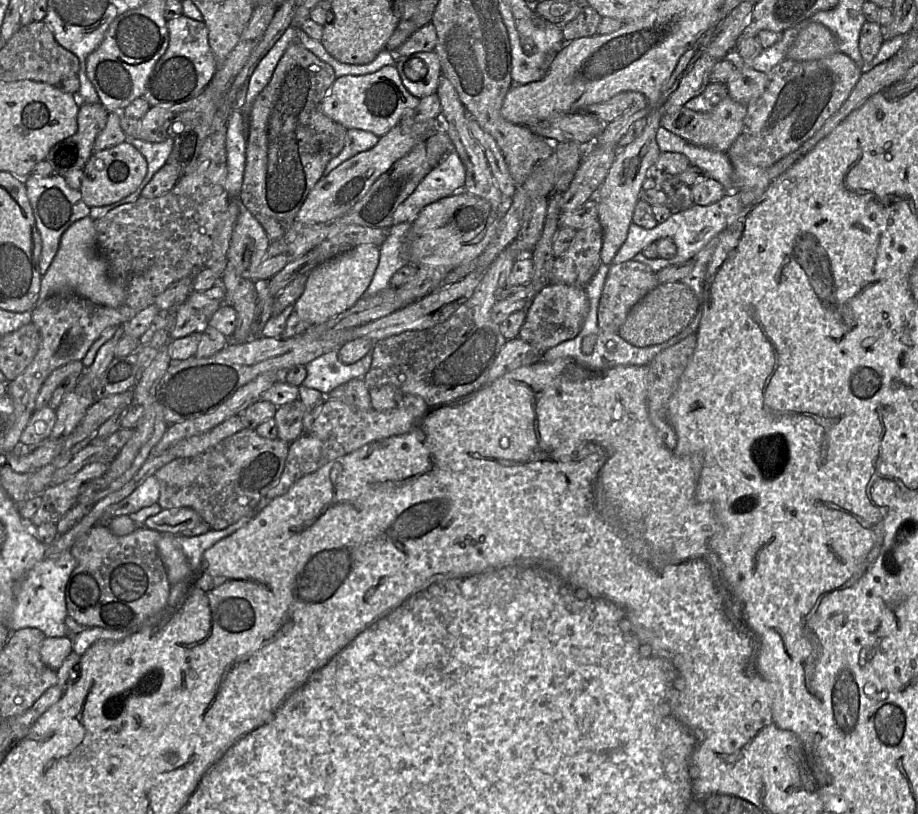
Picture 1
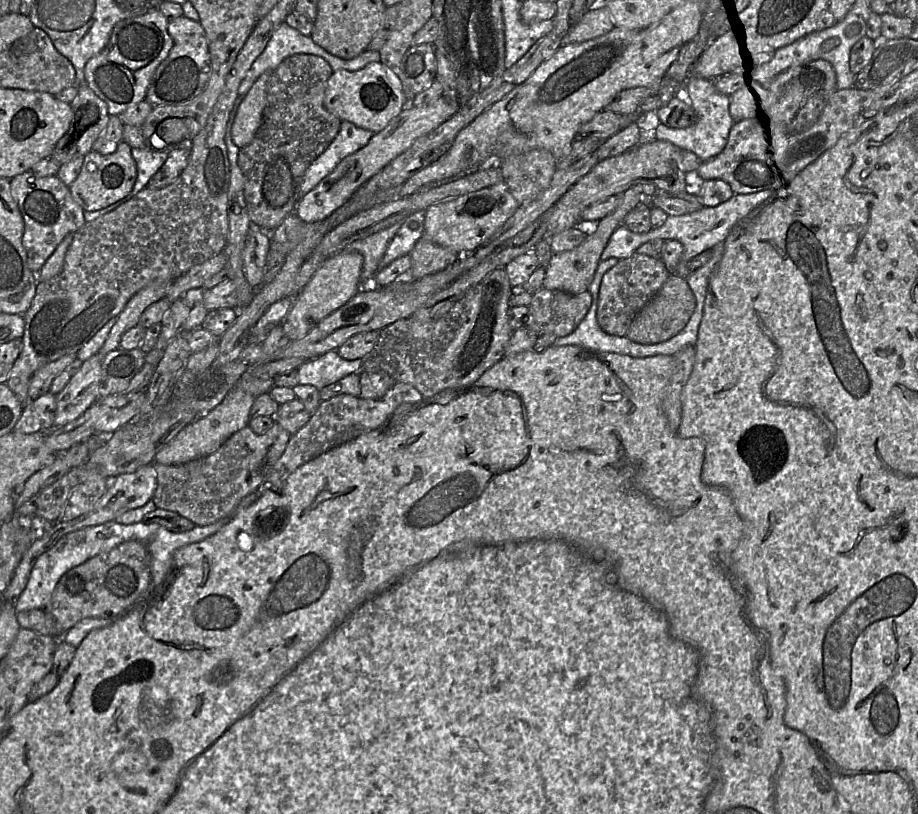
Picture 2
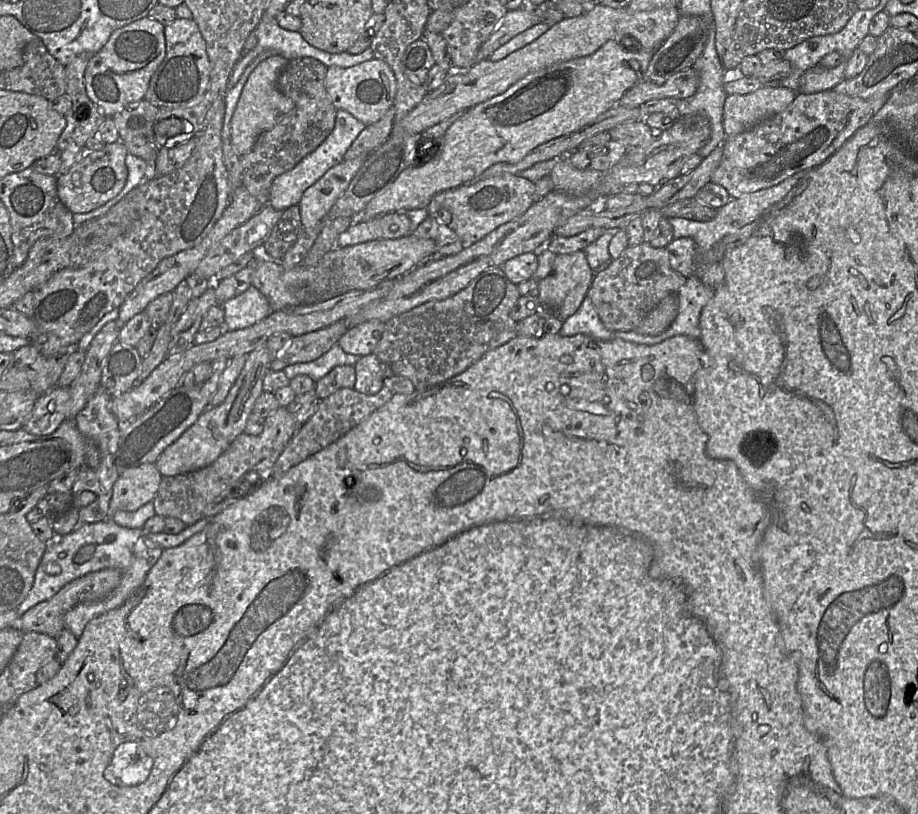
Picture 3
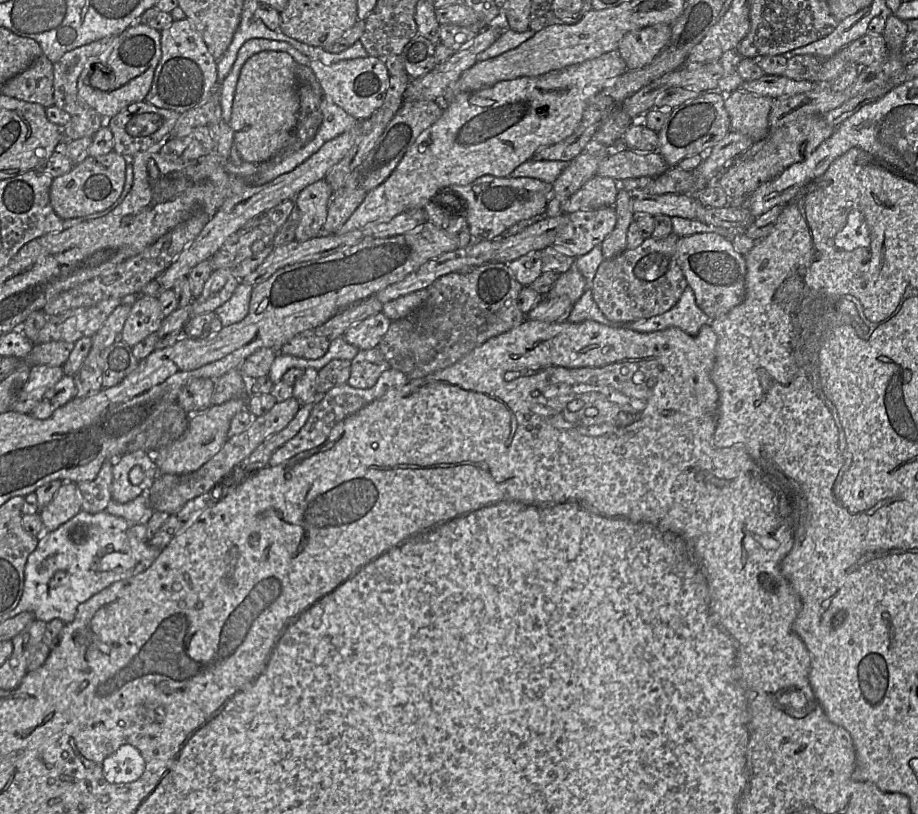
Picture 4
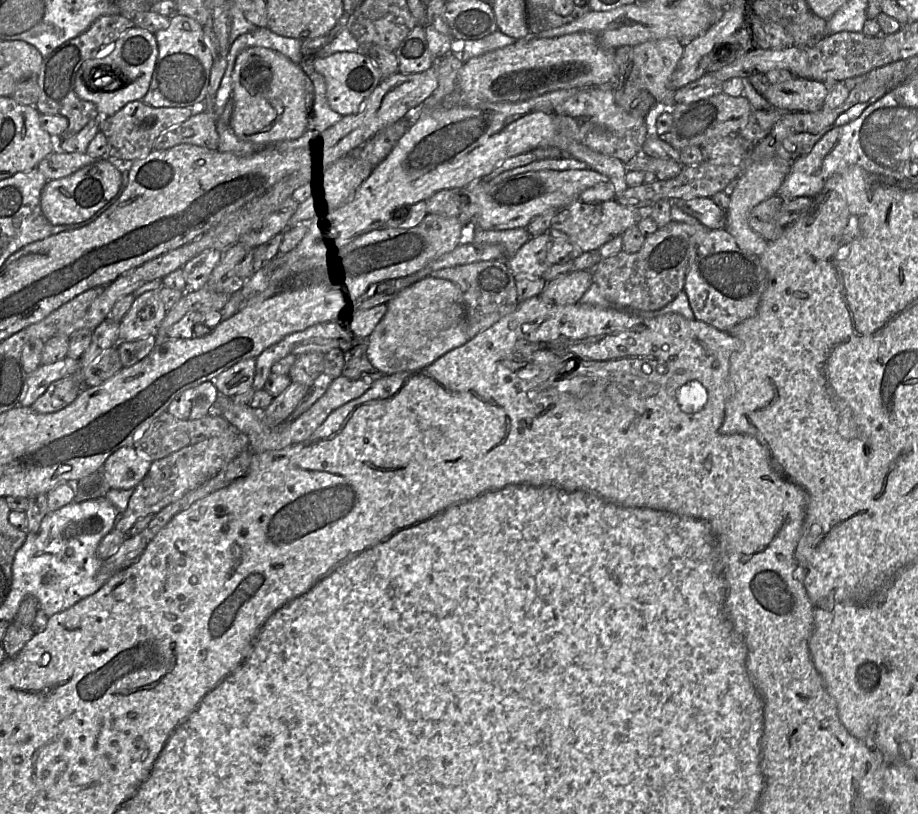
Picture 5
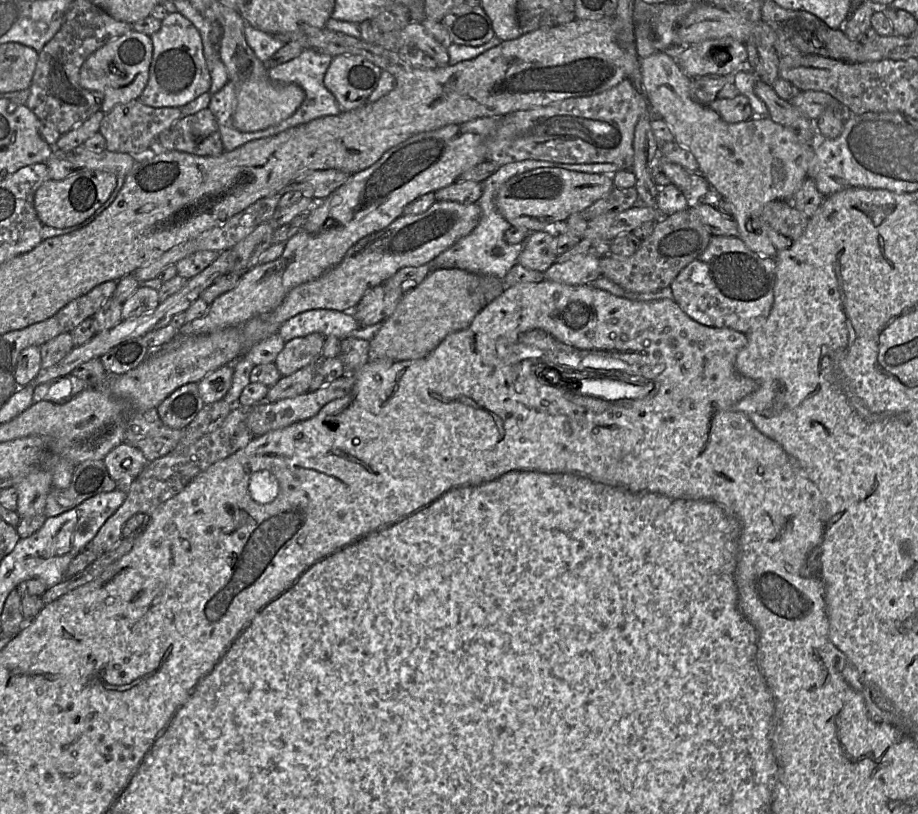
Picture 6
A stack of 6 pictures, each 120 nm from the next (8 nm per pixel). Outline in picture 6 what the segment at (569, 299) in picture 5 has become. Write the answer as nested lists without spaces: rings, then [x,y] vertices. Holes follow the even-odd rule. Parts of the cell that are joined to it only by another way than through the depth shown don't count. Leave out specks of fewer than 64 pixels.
[[[592,255],[577,256],[563,263],[555,262],[543,274],[544,280],[572,286],[590,284],[602,276],[600,259]]]

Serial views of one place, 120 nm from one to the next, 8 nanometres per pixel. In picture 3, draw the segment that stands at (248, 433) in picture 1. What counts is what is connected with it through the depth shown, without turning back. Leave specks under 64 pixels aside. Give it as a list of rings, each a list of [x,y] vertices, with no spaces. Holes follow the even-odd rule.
[[[280,406],[265,418],[260,435],[241,433],[211,465],[185,474],[162,477],[157,494],[152,501],[156,515],[176,517],[187,526],[195,524],[204,517],[206,507],[248,470],[273,453],[283,451],[298,427],[287,408]]]

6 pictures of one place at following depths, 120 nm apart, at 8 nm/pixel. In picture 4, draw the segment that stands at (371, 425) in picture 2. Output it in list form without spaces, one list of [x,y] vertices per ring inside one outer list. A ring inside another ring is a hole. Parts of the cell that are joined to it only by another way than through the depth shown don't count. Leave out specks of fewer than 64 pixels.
[[[391,368],[387,371],[384,371],[379,376],[376,384],[369,389],[354,388],[347,383],[335,386],[324,395],[318,397],[314,409],[312,410],[305,425],[300,429],[296,436],[294,436],[272,454],[269,465],[276,466],[289,460],[299,453],[322,445],[327,440],[332,429],[337,423],[356,413],[374,400],[382,397],[389,390],[404,386],[408,382],[409,379],[404,373]]]

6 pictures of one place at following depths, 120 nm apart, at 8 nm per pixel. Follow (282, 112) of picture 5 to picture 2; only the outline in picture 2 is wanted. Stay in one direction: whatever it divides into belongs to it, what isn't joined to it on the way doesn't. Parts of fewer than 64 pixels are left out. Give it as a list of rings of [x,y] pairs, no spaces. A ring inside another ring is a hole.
[[[265,72],[255,81],[237,109],[232,126],[232,140],[239,149],[253,140],[262,123],[271,73]]]

